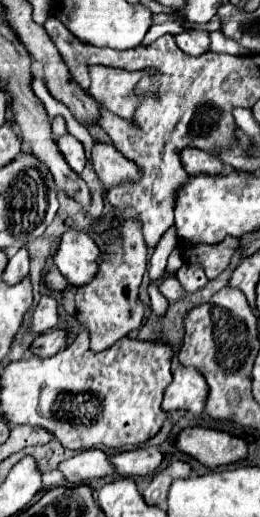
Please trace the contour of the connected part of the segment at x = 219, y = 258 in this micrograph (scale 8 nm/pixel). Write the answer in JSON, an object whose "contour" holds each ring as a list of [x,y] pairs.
{"contour":[[[231,236],[215,246],[207,246],[207,244],[201,244],[195,248],[189,246],[189,248],[183,248],[183,260],[187,264],[201,264],[207,278],[213,280],[229,266],[229,260],[235,254],[237,246],[239,246],[239,240]]]}

